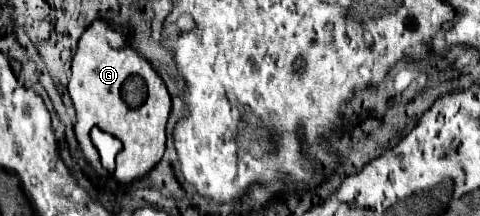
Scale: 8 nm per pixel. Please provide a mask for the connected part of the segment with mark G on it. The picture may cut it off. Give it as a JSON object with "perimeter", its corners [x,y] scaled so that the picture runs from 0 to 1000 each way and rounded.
{"perimeter":[[[219,83],[194,93],[165,176],[148,333],[144,435],[160,519],[156,620],[177,731],[202,731],[190,602],[206,583],[256,657],[256,704],[240,731],[240,824],[252,843],[298,824],[344,704],[344,583],[356,519],[356,454],[335,352],[310,278],[273,222],[265,157],[235,130]]]}

